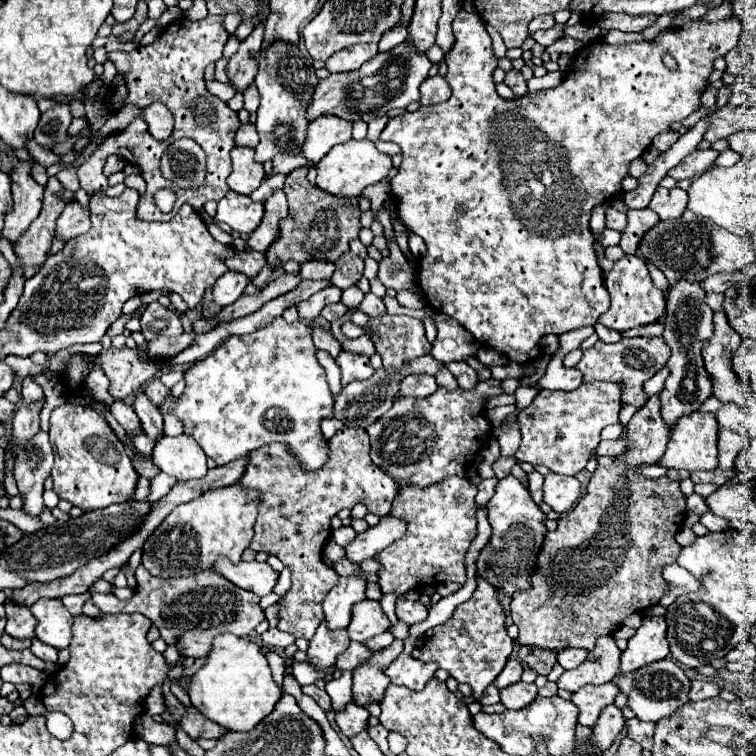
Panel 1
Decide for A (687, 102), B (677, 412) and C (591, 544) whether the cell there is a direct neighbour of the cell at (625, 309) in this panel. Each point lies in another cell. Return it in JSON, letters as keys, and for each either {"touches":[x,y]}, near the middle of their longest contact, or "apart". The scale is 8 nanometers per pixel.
{"A":{"touches":[609,298]},"B":{"touches":[665,303]},"C":"apart"}

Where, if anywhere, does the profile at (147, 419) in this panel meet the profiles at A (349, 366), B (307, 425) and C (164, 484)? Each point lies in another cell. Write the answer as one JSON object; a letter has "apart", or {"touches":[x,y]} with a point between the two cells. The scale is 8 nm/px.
{"A":"apart","B":{"touches":[160,411]},"C":"apart"}

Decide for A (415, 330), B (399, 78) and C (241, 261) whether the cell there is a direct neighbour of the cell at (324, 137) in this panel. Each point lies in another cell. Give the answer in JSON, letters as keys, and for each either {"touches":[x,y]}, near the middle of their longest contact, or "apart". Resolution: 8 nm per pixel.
{"A":"apart","B":{"touches":[334,116]},"C":"apart"}

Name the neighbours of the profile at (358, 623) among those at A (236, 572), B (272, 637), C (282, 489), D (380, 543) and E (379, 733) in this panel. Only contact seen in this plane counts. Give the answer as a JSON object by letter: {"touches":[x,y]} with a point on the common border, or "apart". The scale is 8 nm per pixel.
{"A":"apart","B":"apart","C":"apart","D":"apart","E":"apart"}

